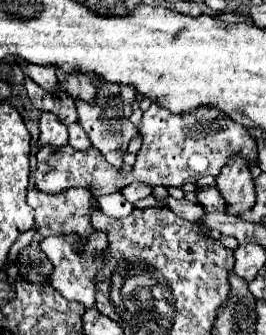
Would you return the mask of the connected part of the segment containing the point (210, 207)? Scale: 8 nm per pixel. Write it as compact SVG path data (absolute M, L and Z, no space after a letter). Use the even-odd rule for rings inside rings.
M200 187L196 199L206 211L224 213L224 199L220 199L220 191L216 191L216 187Z

